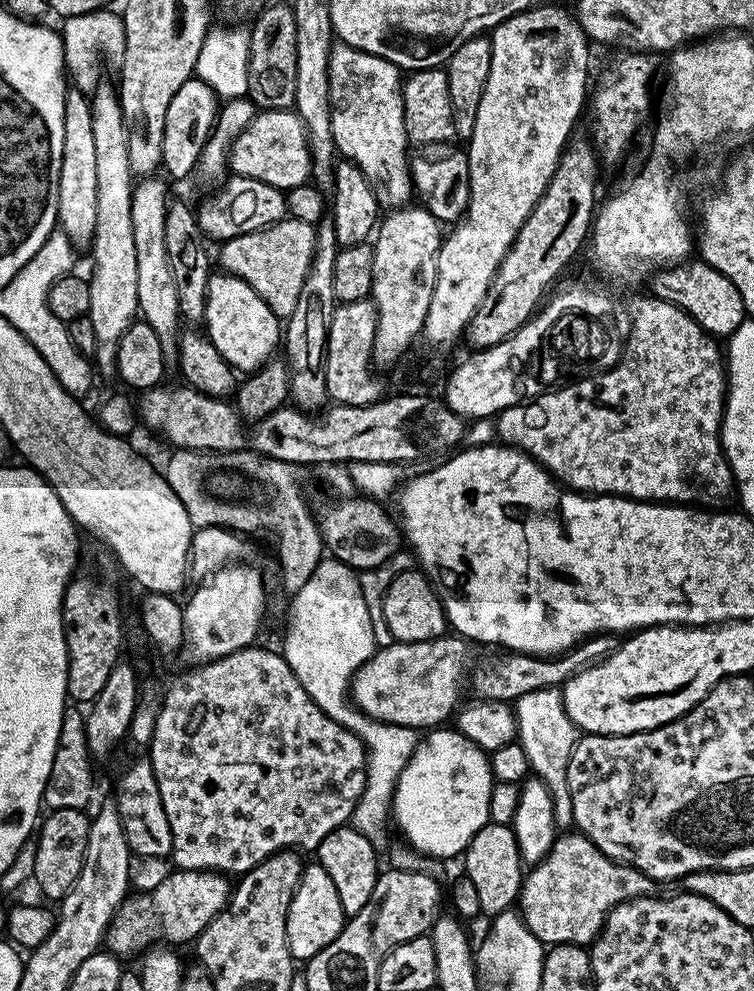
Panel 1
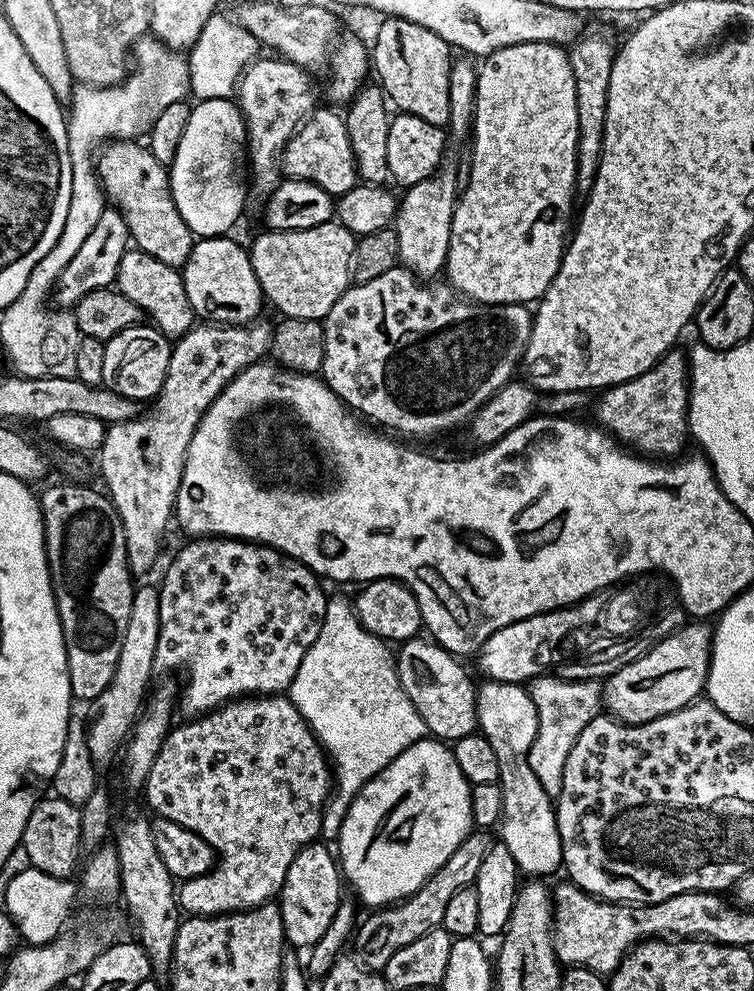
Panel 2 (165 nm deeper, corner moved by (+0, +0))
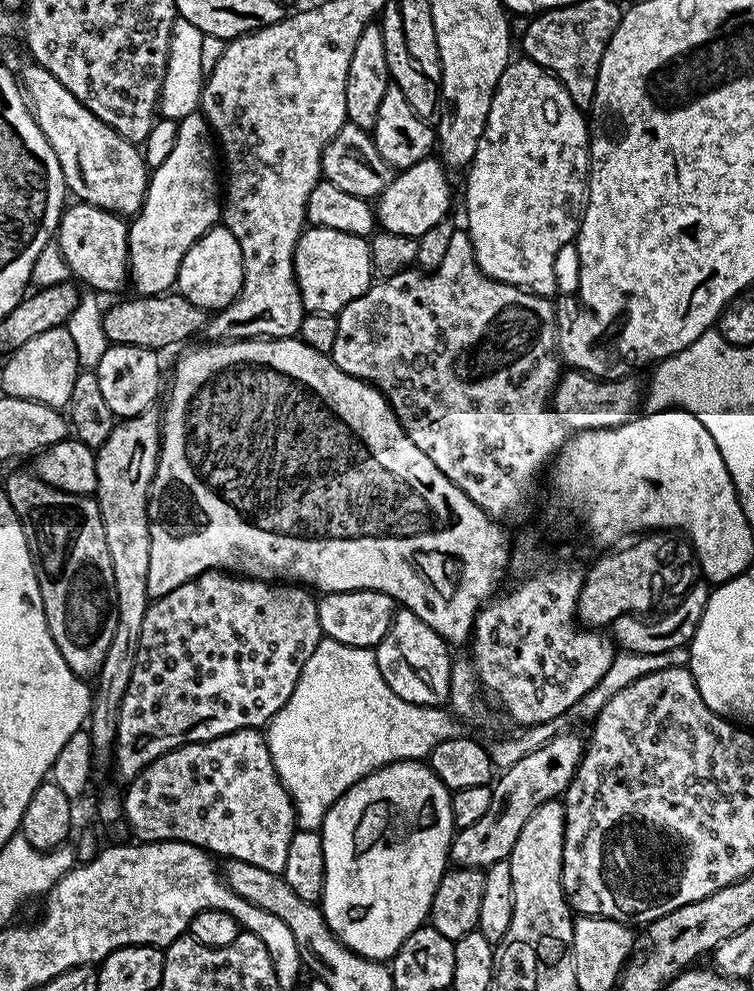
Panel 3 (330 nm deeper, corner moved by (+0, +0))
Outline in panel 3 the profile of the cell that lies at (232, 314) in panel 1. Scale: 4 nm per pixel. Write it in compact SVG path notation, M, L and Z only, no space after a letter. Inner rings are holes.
M213 226L196 239L190 250L186 250L176 275L175 287L194 305L205 310L219 310L236 301L243 284L244 263L238 238L234 238L226 227Z

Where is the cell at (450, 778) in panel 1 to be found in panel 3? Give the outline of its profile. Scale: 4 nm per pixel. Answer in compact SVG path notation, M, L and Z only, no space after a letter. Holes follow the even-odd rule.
M395 760L362 778L326 814L320 828L324 851L324 890L318 907L330 930L352 952L368 960L391 961L397 950L429 919L438 882L450 864L452 792L427 763Z

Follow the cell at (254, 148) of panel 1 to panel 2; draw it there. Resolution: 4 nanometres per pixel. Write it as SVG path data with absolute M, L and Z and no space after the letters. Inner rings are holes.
M317 107L292 135L290 142L284 147L282 172L285 177L293 180L314 182L314 186L322 186L322 190L339 198L358 183L356 159L350 146L347 119L341 113L339 116L335 107L327 107Z

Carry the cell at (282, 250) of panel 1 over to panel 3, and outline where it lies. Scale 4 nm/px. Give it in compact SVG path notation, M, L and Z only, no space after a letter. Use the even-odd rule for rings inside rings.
M315 226L305 227L294 250L294 274L308 312L336 316L374 282L372 250L363 236Z

